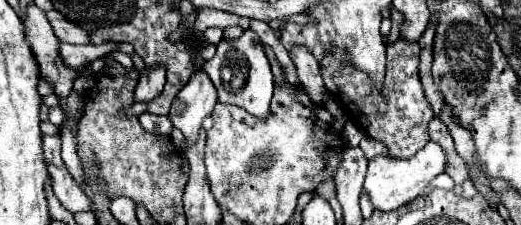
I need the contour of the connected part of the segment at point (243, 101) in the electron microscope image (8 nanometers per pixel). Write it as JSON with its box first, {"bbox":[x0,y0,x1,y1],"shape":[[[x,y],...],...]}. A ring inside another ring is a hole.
{"bbox":[204,30,274,118],"shape":[[[244,30],[244,34],[234,40],[222,38],[218,44],[216,56],[212,60],[204,62],[204,70],[212,78],[216,90],[218,90],[220,102],[240,106],[256,118],[266,118],[266,114],[270,112],[274,76],[270,72],[270,62],[266,58],[264,46],[254,30]]]}

